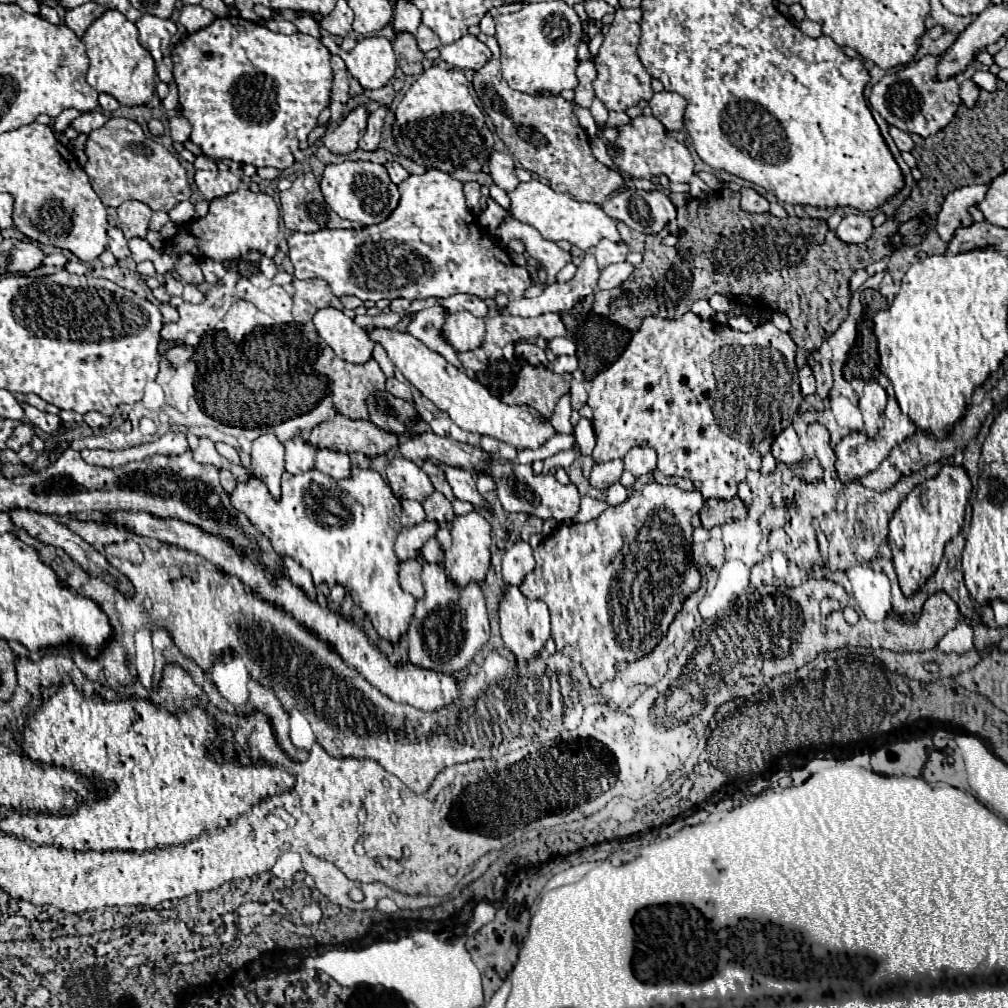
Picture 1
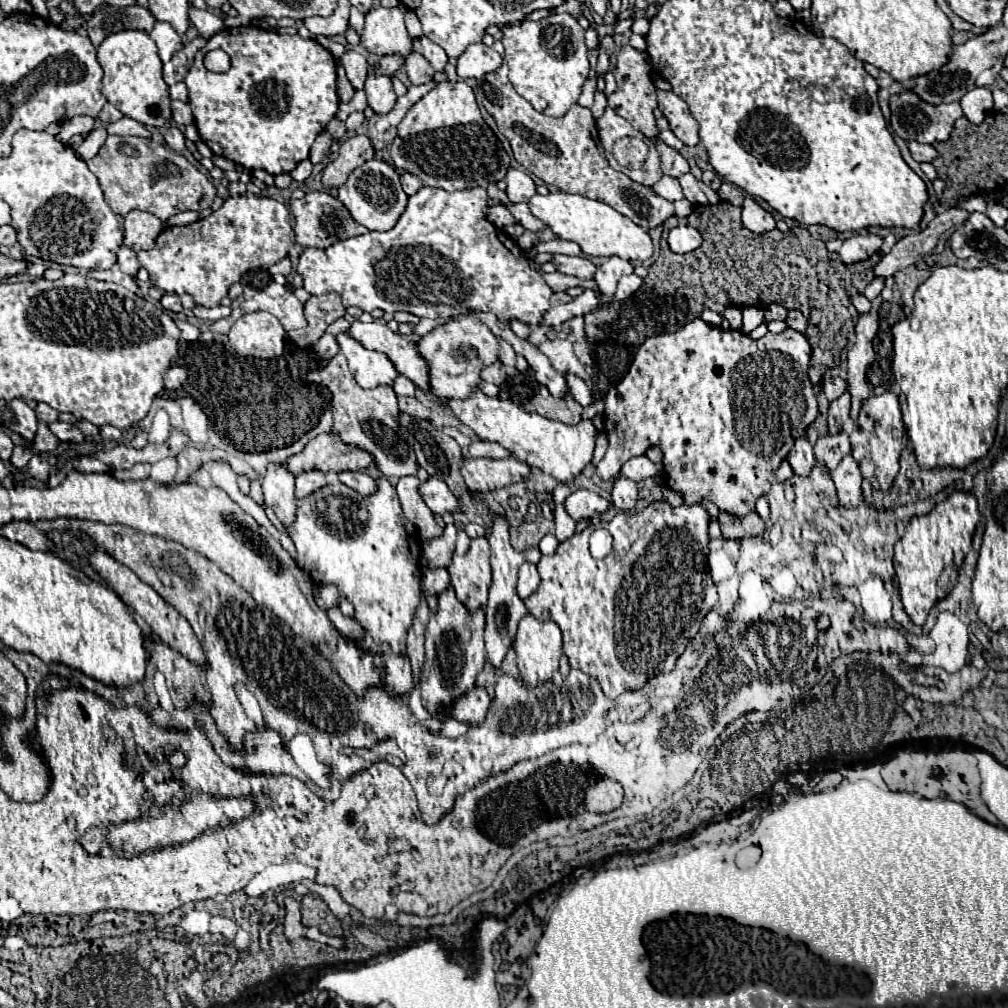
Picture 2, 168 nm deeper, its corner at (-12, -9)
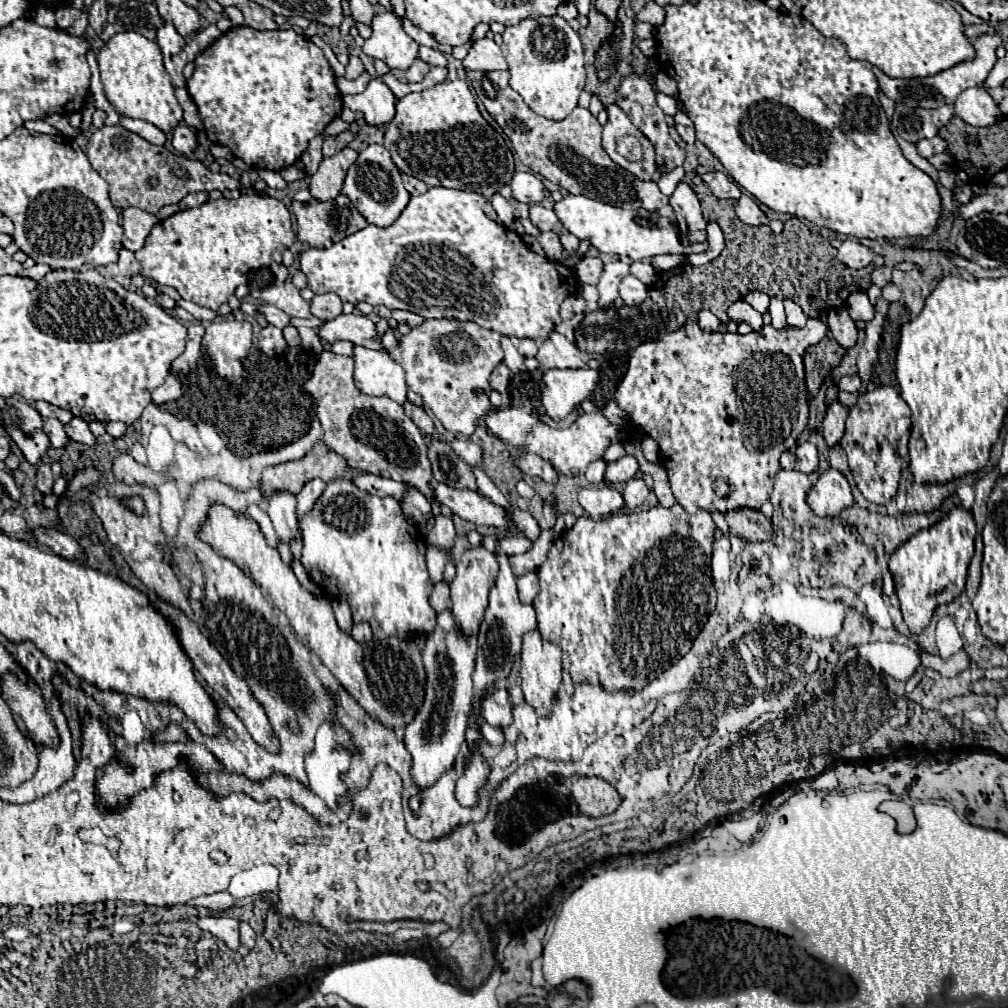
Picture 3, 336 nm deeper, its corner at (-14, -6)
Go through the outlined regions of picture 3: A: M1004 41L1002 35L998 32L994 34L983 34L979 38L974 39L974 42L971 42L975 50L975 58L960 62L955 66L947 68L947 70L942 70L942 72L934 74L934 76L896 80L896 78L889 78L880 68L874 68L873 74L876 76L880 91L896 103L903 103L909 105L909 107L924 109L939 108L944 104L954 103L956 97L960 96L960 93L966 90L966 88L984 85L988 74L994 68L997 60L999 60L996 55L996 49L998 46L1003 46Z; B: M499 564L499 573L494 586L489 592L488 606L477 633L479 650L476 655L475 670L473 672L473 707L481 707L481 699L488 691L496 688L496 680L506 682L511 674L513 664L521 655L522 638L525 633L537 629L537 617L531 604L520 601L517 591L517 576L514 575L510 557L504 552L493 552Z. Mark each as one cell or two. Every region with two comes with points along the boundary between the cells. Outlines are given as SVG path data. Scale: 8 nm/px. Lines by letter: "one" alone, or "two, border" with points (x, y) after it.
A: one
B: one

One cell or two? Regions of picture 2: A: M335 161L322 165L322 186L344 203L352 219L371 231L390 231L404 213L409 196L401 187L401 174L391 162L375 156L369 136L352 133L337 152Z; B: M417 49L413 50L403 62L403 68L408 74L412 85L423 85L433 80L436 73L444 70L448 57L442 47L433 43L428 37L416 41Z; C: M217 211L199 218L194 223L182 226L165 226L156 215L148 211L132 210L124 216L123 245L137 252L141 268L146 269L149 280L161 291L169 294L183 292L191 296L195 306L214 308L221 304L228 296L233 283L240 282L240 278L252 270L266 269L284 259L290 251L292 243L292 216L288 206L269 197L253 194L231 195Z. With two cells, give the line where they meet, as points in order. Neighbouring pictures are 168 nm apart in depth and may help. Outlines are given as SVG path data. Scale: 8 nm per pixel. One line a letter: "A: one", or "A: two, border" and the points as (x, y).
A: two, border (374, 157), (360, 164), (335, 192)
B: two, border (417, 48), (427, 61), (435, 73)
C: two, border (165, 226), (157, 235), (151, 247), (136, 251)

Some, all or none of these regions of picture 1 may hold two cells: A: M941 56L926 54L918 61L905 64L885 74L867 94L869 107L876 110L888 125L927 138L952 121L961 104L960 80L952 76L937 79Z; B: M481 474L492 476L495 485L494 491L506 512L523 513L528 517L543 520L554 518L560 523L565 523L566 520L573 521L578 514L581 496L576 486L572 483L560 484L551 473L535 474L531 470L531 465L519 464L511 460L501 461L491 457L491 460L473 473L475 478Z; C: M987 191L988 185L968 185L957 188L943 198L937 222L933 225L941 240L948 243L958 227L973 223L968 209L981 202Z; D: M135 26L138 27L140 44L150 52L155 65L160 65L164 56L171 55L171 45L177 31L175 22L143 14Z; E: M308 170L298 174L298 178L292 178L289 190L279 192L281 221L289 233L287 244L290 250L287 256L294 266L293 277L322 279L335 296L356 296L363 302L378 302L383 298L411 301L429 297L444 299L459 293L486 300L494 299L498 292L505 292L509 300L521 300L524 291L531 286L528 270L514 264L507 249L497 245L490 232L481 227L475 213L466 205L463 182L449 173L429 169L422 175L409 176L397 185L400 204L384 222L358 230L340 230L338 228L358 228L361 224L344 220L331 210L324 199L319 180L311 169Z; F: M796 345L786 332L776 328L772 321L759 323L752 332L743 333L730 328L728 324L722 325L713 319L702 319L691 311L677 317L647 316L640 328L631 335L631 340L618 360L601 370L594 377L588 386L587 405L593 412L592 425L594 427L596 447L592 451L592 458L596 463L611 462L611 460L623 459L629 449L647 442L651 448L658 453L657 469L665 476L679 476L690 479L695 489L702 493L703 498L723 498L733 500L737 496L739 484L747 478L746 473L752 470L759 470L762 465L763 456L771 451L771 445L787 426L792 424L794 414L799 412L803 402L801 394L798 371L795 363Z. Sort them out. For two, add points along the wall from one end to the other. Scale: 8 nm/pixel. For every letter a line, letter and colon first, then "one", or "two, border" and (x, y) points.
A: one
B: one
C: one
D: one
E: two, border (337, 229), (324, 227), (311, 232), (296, 230), (288, 232)
F: one

